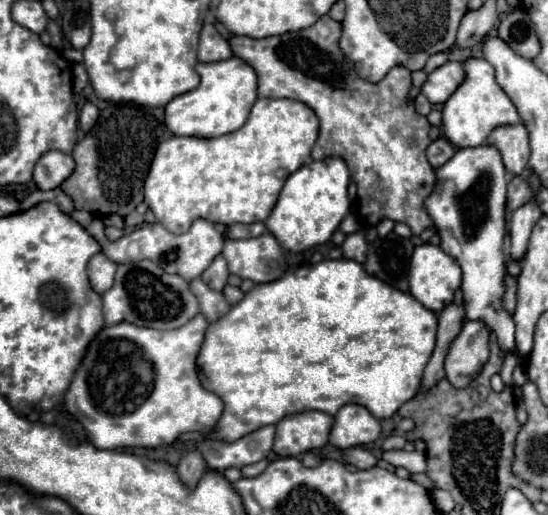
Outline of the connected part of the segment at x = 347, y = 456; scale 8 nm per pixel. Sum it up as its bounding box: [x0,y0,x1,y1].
[343,447,377,469]

